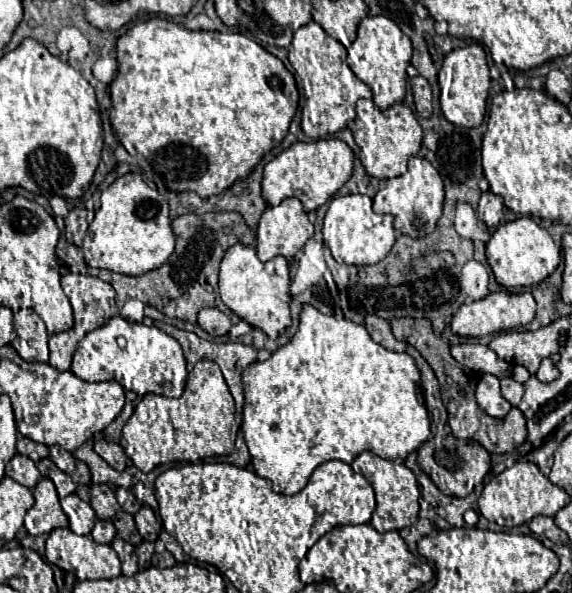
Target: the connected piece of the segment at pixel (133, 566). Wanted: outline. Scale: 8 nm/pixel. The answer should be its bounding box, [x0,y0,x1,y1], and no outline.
[111,537,137,575]

